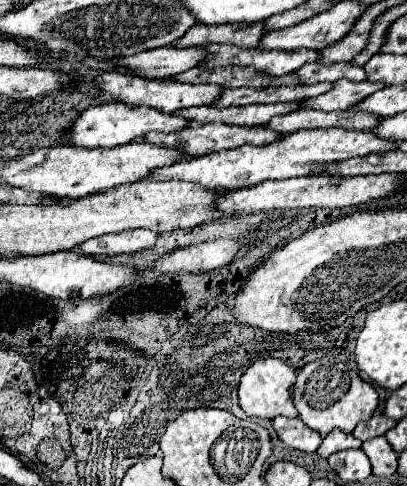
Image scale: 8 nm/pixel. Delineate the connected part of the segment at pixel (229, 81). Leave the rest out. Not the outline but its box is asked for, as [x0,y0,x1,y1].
[167,68,299,88]

